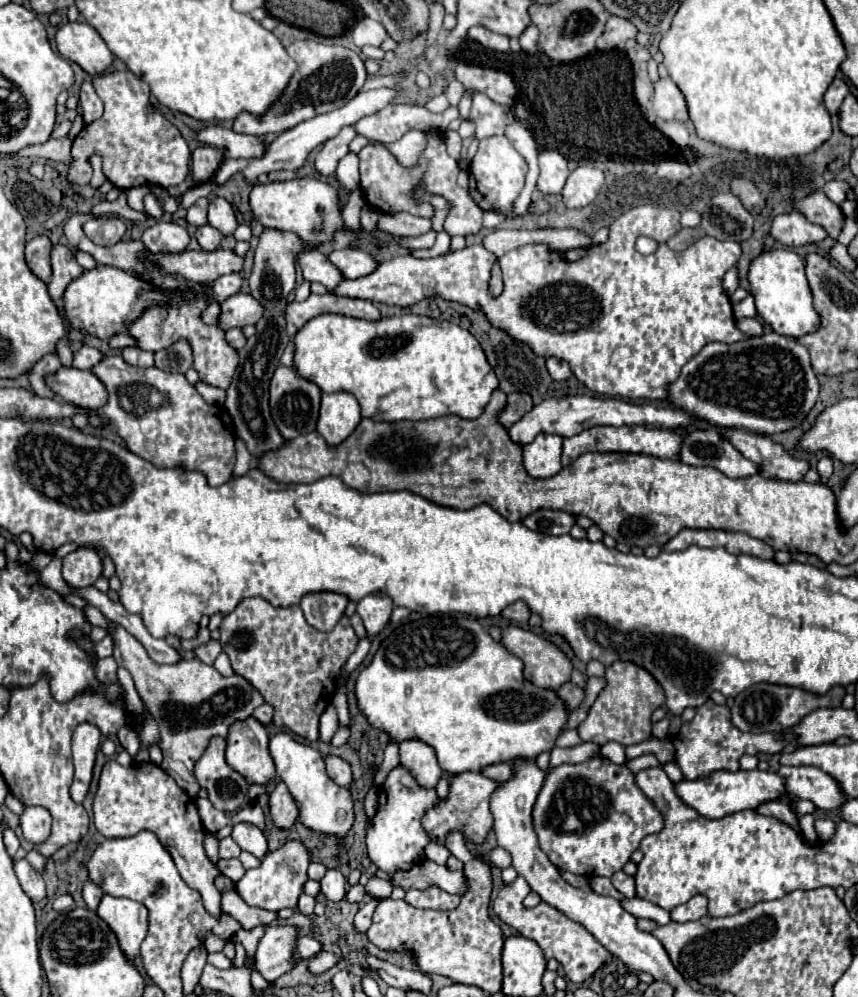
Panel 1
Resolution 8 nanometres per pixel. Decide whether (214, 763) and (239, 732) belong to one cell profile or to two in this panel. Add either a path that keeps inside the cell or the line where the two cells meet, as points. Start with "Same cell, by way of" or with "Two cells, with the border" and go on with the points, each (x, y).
Two cells, with the border (225, 738), (227, 743), (225, 758), (228, 765), (234, 771), (238, 771), (240, 775), (243, 775), (249, 784)

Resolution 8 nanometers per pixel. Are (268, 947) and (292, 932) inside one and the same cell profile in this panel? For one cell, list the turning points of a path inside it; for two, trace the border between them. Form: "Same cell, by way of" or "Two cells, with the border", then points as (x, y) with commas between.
Same cell, by way of (273, 948)

